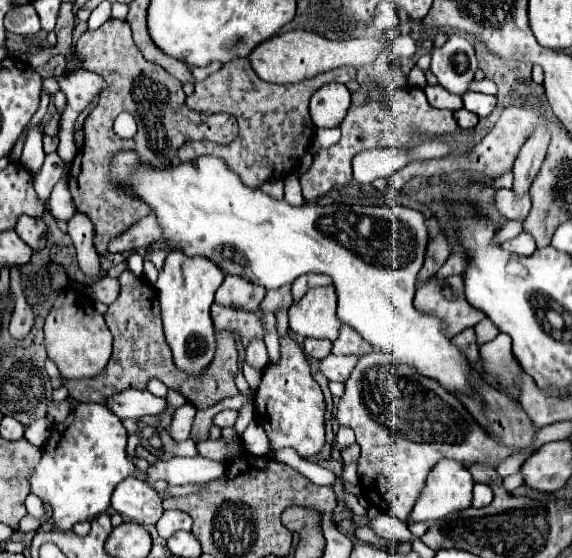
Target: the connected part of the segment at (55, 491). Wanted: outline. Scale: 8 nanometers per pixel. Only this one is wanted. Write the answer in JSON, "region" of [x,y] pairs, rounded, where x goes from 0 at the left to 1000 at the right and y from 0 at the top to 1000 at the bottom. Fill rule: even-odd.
{"region":[[[138,722],[135,737],[128,737],[110,758],[96,758],[82,794],[72,801],[72,823],[58,837],[51,851],[54,884],[72,891],[79,901],[93,909],[93,948],[124,952],[131,937],[159,934],[170,923],[184,919],[194,909],[198,876],[219,862],[222,855],[236,855],[236,830],[222,819],[222,769],[212,751],[173,722]]]}

